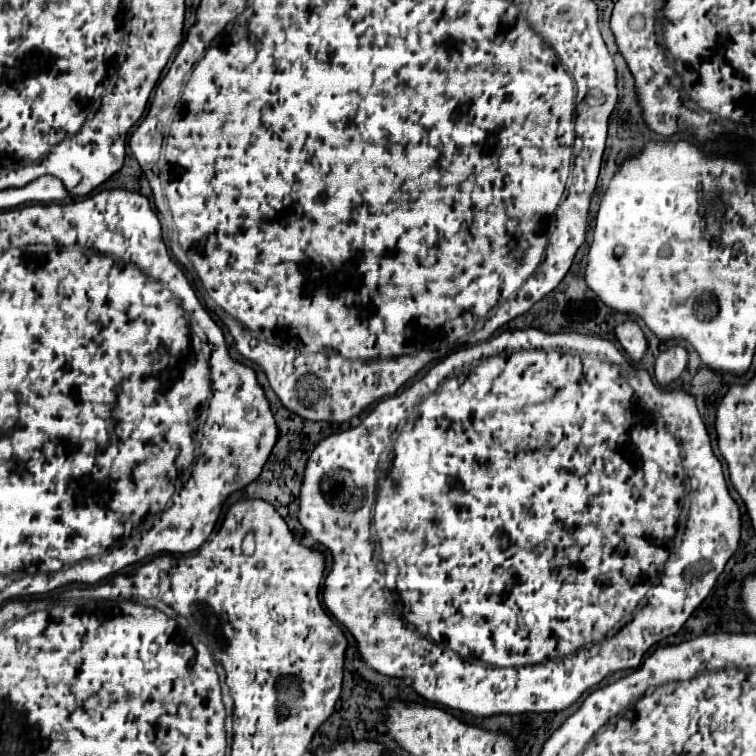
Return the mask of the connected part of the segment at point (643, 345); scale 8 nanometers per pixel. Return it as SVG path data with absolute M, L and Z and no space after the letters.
M625 322L615 328L615 334L617 334L621 348L629 354L629 358L633 362L641 362L641 358L647 352L647 340L645 340L641 328L635 322Z

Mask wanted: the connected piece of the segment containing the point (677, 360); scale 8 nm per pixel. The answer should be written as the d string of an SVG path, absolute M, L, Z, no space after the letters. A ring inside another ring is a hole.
M671 346L659 354L655 362L655 378L661 386L669 386L681 376L687 366L687 350L681 346Z

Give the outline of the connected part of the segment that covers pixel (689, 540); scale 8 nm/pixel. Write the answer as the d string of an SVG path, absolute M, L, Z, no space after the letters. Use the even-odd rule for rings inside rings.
M537 328L505 330L491 342L483 342L453 352L436 363L411 388L387 400L381 400L359 426L331 434L325 440L321 440L307 460L305 478L301 486L299 522L315 538L315 542L323 544L333 556L333 568L325 580L323 602L327 610L337 618L337 622L345 624L349 632L357 638L359 652L365 658L365 662L379 674L395 678L411 678L413 688L425 700L447 708L457 708L473 716L565 710L609 674L637 668L645 652L651 646L659 644L661 640L669 638L671 634L679 632L679 628L687 622L693 610L707 598L717 576L723 572L727 560L733 556L741 534L739 506L729 496L721 462L713 454L707 428L699 416L693 396L683 390L657 388L645 370L633 370L633 366L617 350L617 346L613 346L603 338L581 334L543 334L543 331ZM405 418L407 424L399 430L393 442L389 466L379 476L379 494L377 494L377 464L379 456L385 452L383 436L393 434L399 422ZM687 484L691 508L682 532L682 546L679 548L675 546L671 554L671 540L677 534L677 522L681 516ZM373 506L375 506L373 530L377 534L379 556L381 562L385 564L385 574L379 570L379 560L375 556L377 544L373 542L369 530ZM383 584L387 588L387 594L395 596L397 608L401 612L395 612L395 608L391 608L391 604L385 600ZM639 604L641 612L633 612ZM547 660L549 670L483 670L483 668L473 670L473 664L483 662L487 666L497 668L499 666L519 668L529 664L541 664ZM465 662L469 664L469 668L463 668Z

